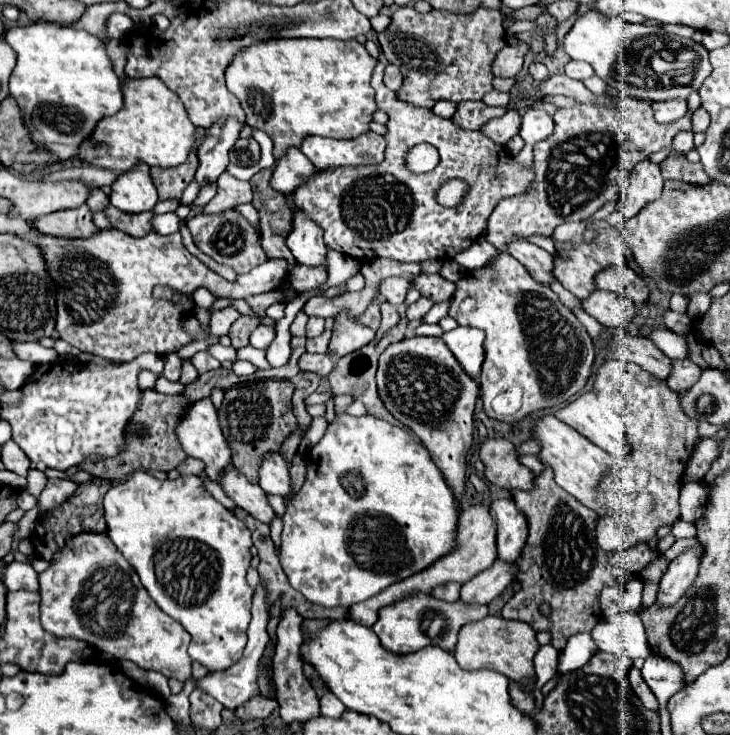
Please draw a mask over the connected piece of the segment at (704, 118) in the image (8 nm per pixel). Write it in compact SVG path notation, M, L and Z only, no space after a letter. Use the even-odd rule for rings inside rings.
M702 106L692 114L692 124L694 124L694 132L706 132L706 128L708 128L708 112Z

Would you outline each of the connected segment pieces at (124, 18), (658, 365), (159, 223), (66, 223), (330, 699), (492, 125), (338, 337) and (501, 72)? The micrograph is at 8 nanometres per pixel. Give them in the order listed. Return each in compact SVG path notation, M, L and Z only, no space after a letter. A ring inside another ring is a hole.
M112 14L108 18L108 24L106 24L106 30L108 30L108 36L114 38L114 40L124 40L130 30L132 30L132 18L128 14Z
M616 334L616 358L624 362L634 362L646 372L666 380L672 372L672 360L660 352L648 338L644 336L630 336L630 334Z
M174 212L172 214L160 214L160 216L154 216L154 228L158 234L172 234L172 232L178 232L180 220Z
M86 204L80 206L80 210L60 210L56 214L36 218L36 228L42 234L56 238L90 238L98 232Z
M326 692L326 694L322 696L322 700L320 700L320 712L322 712L322 716L340 718L344 710L346 710L346 706L344 706L344 704L334 696L334 694Z
M508 110L508 114L504 114L504 118L496 118L494 122L488 122L488 126L484 126L482 134L486 134L488 138L492 138L498 144L506 144L510 138L514 138L520 130L520 114L516 110Z
M348 314L336 316L334 330L332 330L332 340L330 340L330 354L334 358L340 358L344 354L350 354L368 342L372 342L374 330L356 324L356 320Z
M520 40L516 46L506 46L494 62L494 76L502 76L502 78L512 78L520 72L522 64L524 64L524 56L528 52L528 44L524 40Z

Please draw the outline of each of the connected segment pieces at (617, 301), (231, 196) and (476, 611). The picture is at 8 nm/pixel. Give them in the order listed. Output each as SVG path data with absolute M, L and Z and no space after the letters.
M596 290L596 294L592 294L592 298L586 298L582 306L602 326L614 330L628 326L636 318L634 302L628 302L626 298L620 298L618 294L604 290Z
M224 172L218 178L218 194L204 206L204 213L224 212L246 202L252 202L252 186Z
M414 592L412 596L404 596L404 600L384 606L378 612L378 622L372 626L372 630L380 638L382 646L394 654L408 654L408 652L422 650L426 646L440 646L442 650L452 652L460 628L478 622L486 616L488 616L488 608L482 604L468 604L462 600L444 602L434 598L432 594Z

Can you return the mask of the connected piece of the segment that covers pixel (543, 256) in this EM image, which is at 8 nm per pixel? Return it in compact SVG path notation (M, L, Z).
M512 242L508 252L528 270L528 274L540 282L542 286L550 286L556 278L552 274L554 258L546 250L530 244L530 242Z

